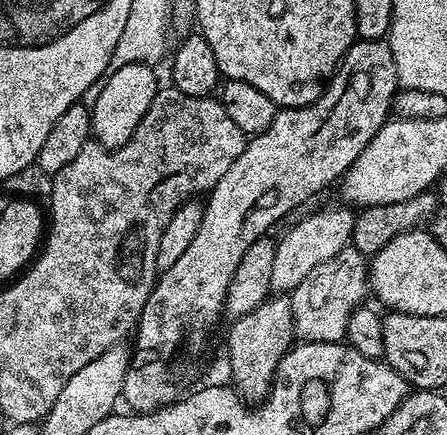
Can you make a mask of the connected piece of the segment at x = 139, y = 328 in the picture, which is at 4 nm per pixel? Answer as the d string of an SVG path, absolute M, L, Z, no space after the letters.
M357 39L349 51L345 51L323 94L312 105L300 109L280 108L266 131L256 133L248 140L241 155L233 159L233 167L229 167L229 171L225 171L225 175L221 175L219 182L209 190L203 206L201 227L197 227L193 243L189 243L181 259L177 259L169 271L159 273L152 284L149 299L133 330L135 345L131 349L131 366L127 368L122 396L125 405L127 401L128 410L154 413L184 396L188 388L186 385L194 379L199 360L207 349L211 328L218 323L219 316L224 316L229 283L245 251L253 247L258 237L268 236L272 232L271 225L277 224L286 213L293 212L298 205L305 204L310 197L317 196L322 189L329 188L334 181L336 184L342 178L357 155L365 151L369 139L373 139L373 135L377 135L377 131L381 131L383 124L389 120L399 88L393 51L386 40Z

